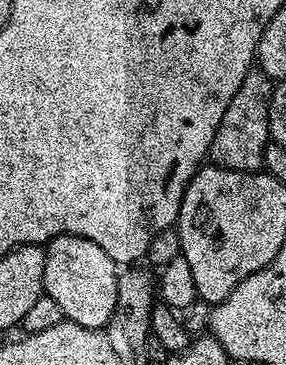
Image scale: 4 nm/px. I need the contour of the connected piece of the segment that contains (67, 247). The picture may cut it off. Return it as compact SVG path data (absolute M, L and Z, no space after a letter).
M59 235L53 237L44 246L45 266L43 267L44 296L55 299L59 303L64 320L79 323L79 327L104 330L105 324L111 319L111 311L115 311L115 295L117 294L117 275L119 267L103 251L103 247L91 243L91 239L83 239L75 235Z

